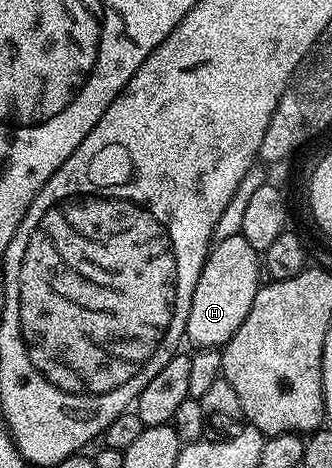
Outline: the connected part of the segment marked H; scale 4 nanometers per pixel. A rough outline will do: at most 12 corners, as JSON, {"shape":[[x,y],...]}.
{"shape":[[216,241],[191,294],[185,336],[220,349],[255,302],[259,253]]}

